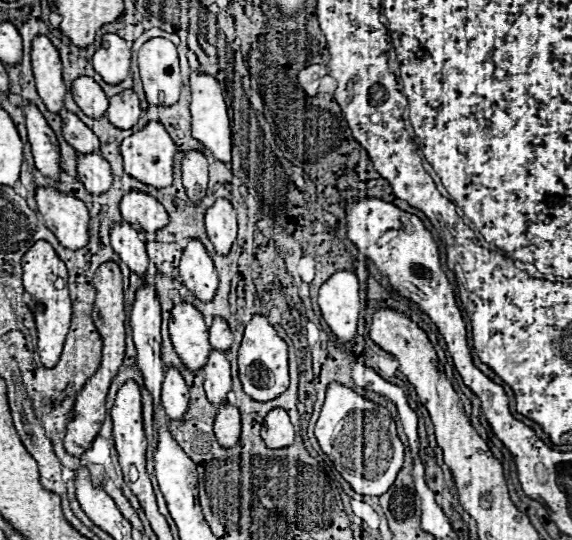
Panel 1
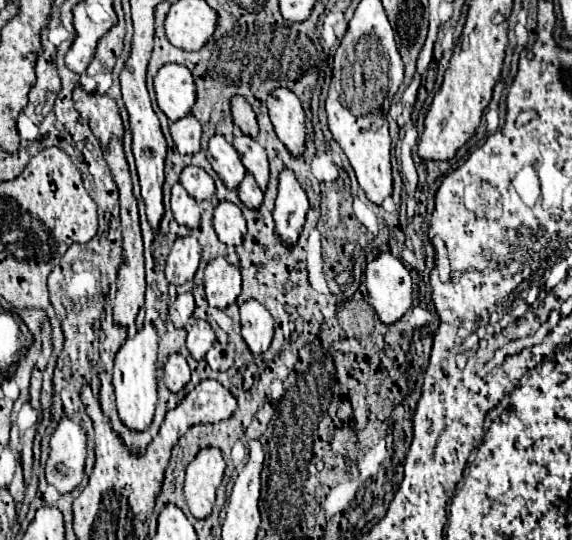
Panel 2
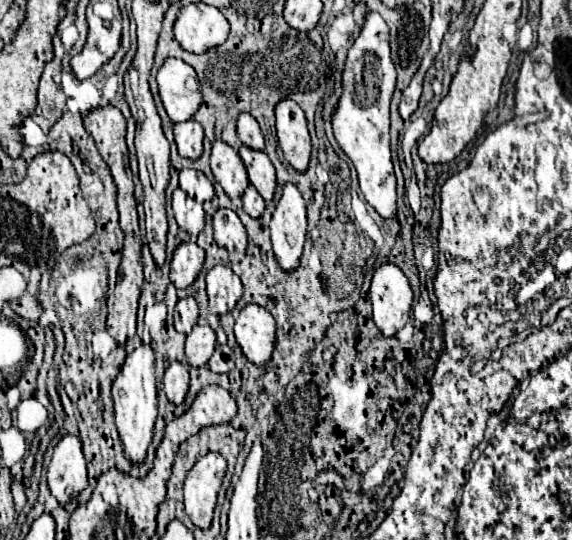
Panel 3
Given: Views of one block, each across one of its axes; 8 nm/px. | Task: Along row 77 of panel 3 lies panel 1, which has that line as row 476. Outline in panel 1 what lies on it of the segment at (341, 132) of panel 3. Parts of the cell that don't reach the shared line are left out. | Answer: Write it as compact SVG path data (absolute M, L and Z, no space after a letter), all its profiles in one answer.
M330 382L326 390L326 400L314 428L314 434L324 450L330 456L336 470L352 486L354 492L362 496L382 496L404 462L404 444L396 432L396 422L390 412L346 388L344 384Z

